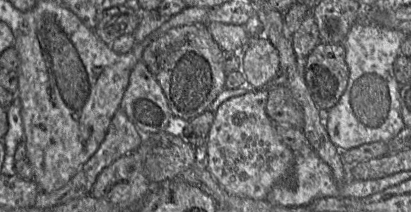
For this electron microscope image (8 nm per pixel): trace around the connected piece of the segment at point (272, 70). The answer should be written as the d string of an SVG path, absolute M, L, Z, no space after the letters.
M263 35L249 39L240 56L241 71L252 90L265 88L280 71L279 53Z

